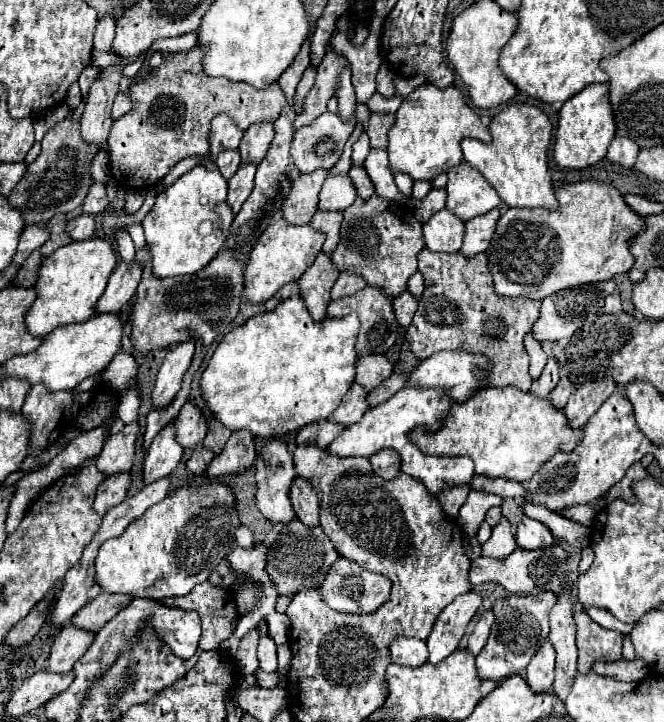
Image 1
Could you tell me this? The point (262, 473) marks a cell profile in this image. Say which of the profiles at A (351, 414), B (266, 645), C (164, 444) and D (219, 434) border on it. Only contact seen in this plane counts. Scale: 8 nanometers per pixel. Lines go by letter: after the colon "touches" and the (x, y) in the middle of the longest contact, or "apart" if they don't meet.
A: apart
B: apart
C: apart
D: apart

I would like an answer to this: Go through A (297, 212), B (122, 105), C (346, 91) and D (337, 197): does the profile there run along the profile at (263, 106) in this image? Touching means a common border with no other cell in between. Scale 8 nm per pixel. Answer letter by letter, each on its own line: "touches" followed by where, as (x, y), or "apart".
A: apart
B: touches (130, 110)
C: apart
D: apart

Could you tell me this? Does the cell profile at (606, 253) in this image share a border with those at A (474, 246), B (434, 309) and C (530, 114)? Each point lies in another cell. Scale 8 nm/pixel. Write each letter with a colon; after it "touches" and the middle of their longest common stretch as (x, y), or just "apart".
A: touches (495, 229)
B: touches (494, 286)
C: touches (538, 207)

